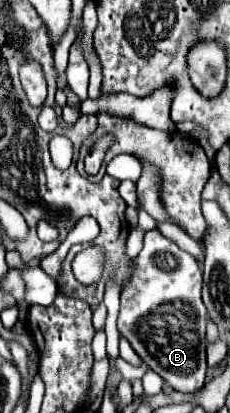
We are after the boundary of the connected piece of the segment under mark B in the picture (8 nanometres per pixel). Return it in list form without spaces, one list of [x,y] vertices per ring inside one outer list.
[[[159,229],[147,231],[143,249],[135,257],[133,279],[121,293],[119,333],[167,385],[181,393],[193,393],[205,385],[207,375],[205,325],[207,309],[201,301],[201,269],[197,261],[163,237]]]

